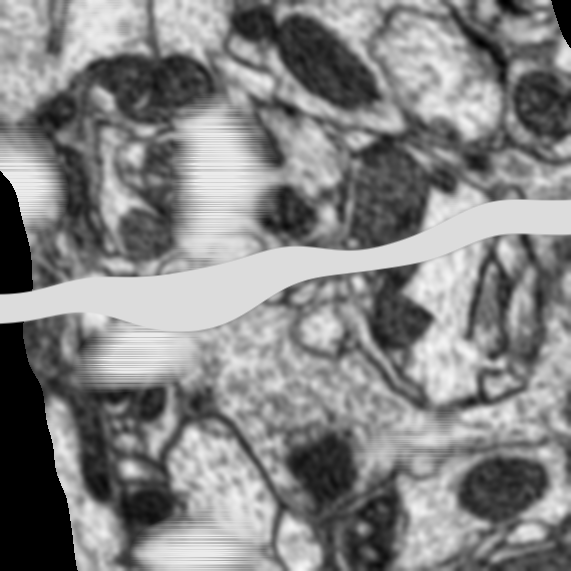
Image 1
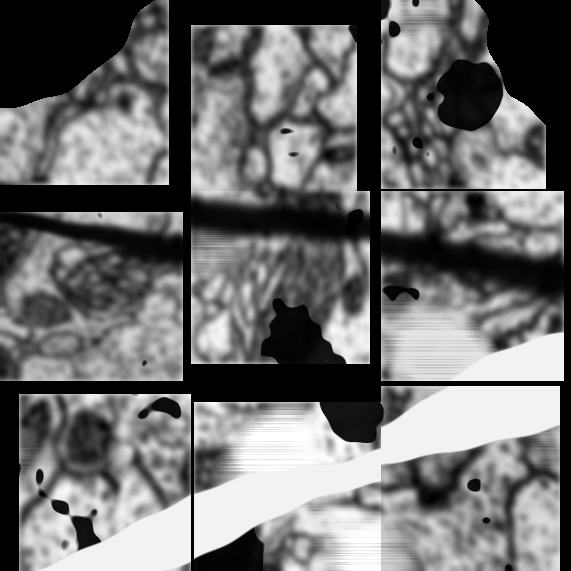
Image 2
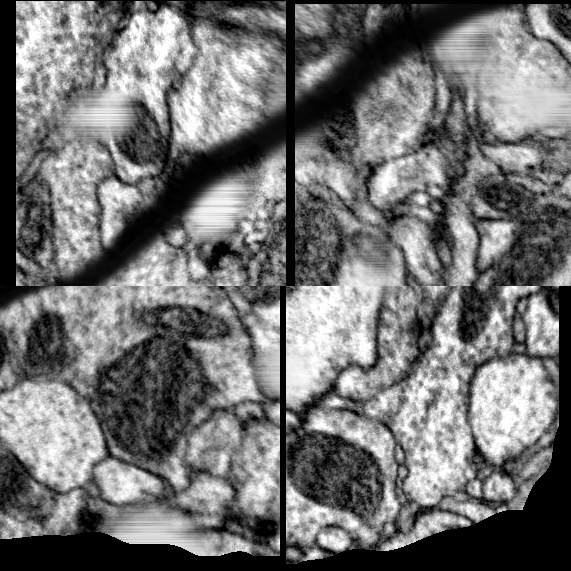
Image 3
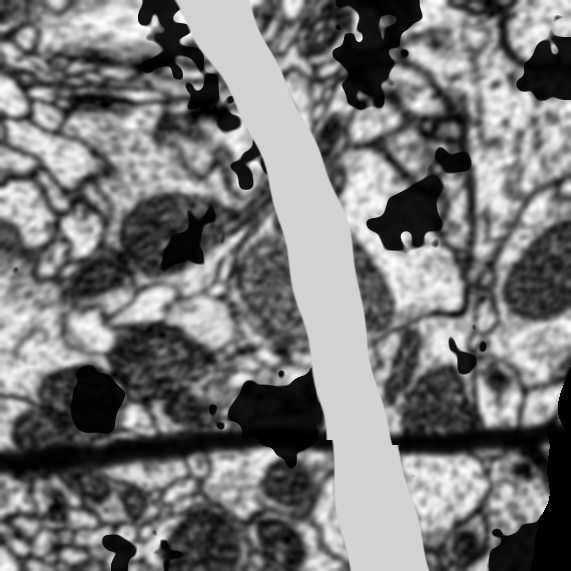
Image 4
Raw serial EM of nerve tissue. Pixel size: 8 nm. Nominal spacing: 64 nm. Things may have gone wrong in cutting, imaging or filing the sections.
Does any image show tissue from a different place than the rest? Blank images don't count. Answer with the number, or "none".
none

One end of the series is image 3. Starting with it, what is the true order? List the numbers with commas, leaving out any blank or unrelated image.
3, 4, 2, 1

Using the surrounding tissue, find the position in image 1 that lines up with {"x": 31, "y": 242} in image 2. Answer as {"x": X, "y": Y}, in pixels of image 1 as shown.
{"x": 96, "y": 150}

